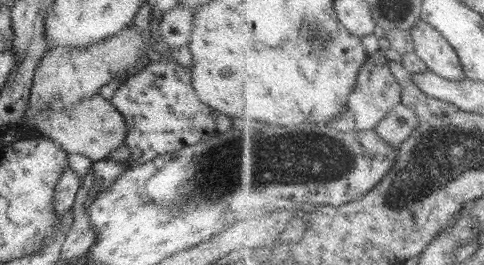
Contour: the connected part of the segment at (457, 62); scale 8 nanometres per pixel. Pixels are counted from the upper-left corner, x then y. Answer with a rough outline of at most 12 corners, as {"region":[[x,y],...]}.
{"region":[[421,19],[411,34],[416,54],[451,81],[468,78],[458,50]]}

